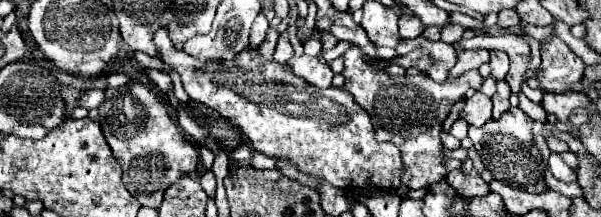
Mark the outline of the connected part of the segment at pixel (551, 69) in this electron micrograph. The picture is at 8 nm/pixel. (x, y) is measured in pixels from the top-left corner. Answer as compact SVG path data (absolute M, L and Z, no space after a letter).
M553 36L551 42L541 44L541 68L533 76L539 80L543 92L563 94L563 92L581 92L583 90L583 60L571 52L571 48Z

